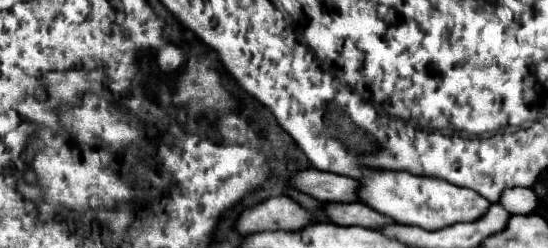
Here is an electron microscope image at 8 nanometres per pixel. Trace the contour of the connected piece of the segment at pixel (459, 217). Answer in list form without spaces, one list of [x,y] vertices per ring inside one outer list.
[[[365,171],[361,185],[365,185],[365,201],[361,203],[373,205],[373,209],[379,209],[379,213],[389,213],[389,217],[395,217],[397,223],[417,225],[427,231],[439,231],[455,223],[477,221],[491,205],[473,189],[457,187],[441,179],[411,175],[405,171]]]

